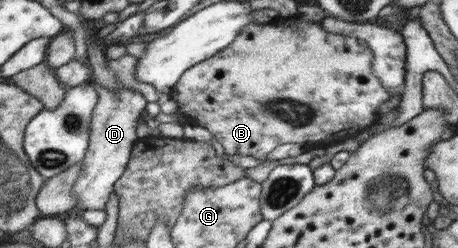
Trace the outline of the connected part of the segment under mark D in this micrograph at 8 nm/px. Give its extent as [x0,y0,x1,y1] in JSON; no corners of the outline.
[73,79,147,212]

